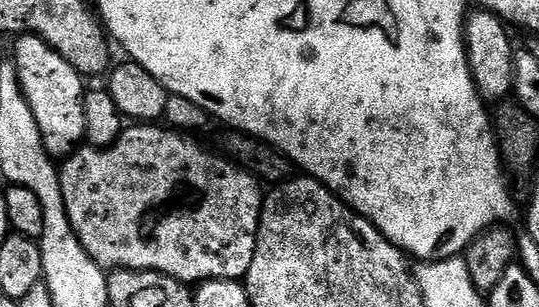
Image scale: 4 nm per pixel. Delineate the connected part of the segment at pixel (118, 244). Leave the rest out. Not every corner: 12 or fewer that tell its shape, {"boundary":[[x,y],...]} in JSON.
{"boundary":[[162,125],[59,167],[106,272],[243,279],[261,183]]}

